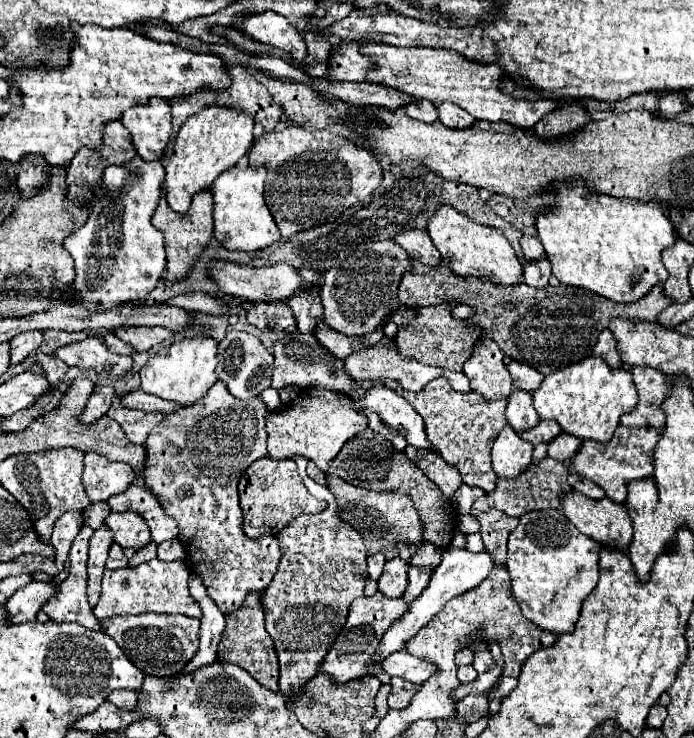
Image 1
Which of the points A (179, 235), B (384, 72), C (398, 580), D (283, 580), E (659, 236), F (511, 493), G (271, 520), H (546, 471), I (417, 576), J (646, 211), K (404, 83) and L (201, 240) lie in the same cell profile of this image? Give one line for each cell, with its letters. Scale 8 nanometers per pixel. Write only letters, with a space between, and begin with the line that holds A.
A L
B K
C
D
E J
F H
G
I

